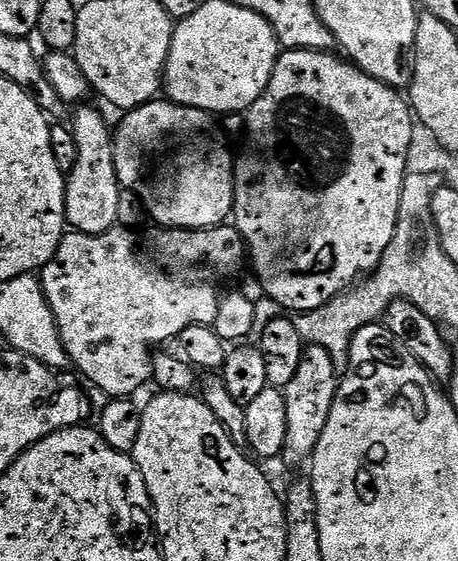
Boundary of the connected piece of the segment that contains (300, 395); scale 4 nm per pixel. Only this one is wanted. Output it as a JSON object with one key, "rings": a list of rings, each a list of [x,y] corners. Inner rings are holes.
{"rings":[[[305,345],[302,360],[298,360],[298,372],[294,372],[294,380],[283,387],[286,400],[286,444],[282,462],[286,465],[300,466],[303,462],[305,465],[311,459],[322,436],[322,428],[326,428],[326,420],[330,420],[330,408],[336,399],[337,385],[338,372],[327,346]]]}

